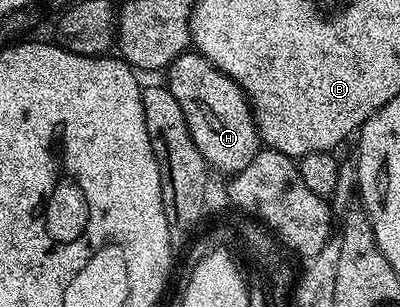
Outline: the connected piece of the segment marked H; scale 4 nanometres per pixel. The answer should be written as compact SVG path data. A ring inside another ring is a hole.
M194 52L179 54L170 63L168 73L168 89L186 118L190 139L202 154L207 167L214 169L215 166L225 176L233 176L243 170L258 154L260 139L238 87Z

